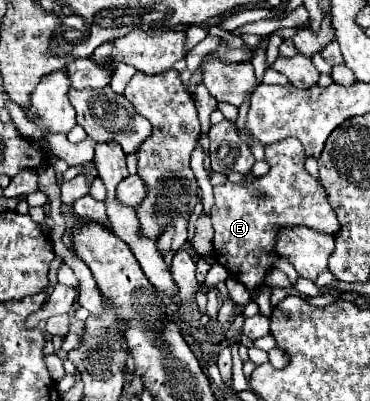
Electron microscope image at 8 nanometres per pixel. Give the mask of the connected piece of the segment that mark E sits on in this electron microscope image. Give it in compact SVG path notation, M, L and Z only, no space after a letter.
M286 138L266 146L266 162L270 164L268 174L256 178L254 182L240 182L240 184L226 182L214 188L216 204L210 214L212 228L214 228L214 256L218 264L222 264L230 272L232 278L236 278L248 288L248 292L256 292L262 286L266 286L266 276L270 274L274 264L282 258L276 254L276 248L274 248L278 230L290 228L290 226L306 226L306 228L312 228L314 232L332 234L332 236L338 234L340 224L338 224L338 218L334 216L330 202L326 200L326 190L318 178L306 172L304 158L306 158L306 152L302 152L302 142L294 138Z

